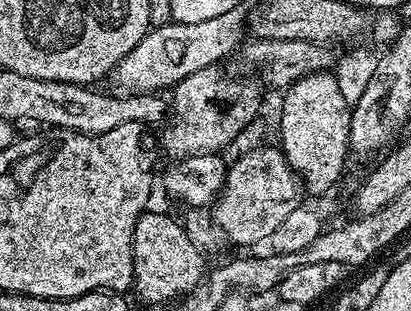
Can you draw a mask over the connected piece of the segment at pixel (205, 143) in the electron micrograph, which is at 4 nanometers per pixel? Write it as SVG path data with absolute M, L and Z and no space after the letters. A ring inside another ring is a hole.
M217 64L207 66L190 76L186 76L177 86L170 90L170 117L163 123L158 134L158 146L169 155L169 159L186 158L190 154L214 154L223 151L223 146L228 146L252 121L260 110L260 90L262 86L255 77L231 78L224 74L225 67Z

